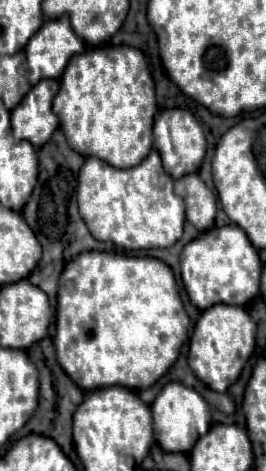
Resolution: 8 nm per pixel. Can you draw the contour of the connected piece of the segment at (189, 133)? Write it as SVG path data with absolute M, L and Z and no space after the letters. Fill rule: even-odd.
M173 108L173 110L165 110L155 118L155 126L153 126L153 146L159 150L161 158L163 158L163 166L165 170L173 176L173 178L181 178L185 174L197 172L203 156L205 156L205 134L203 128L199 124L196 116L189 110L181 110L181 108Z

